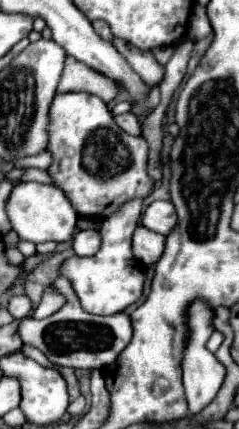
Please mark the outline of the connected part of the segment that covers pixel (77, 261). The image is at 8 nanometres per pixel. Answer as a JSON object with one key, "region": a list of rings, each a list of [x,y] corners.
{"region":[[[132,200],[132,202],[124,204],[118,210],[118,214],[112,214],[110,218],[102,220],[102,226],[100,226],[102,244],[94,256],[90,256],[90,258],[72,256],[62,262],[60,276],[70,280],[72,288],[86,312],[104,314],[104,316],[116,314],[116,312],[122,312],[126,306],[134,304],[142,296],[144,272],[130,250],[132,232],[138,226],[140,214],[142,214],[142,200]]]}

